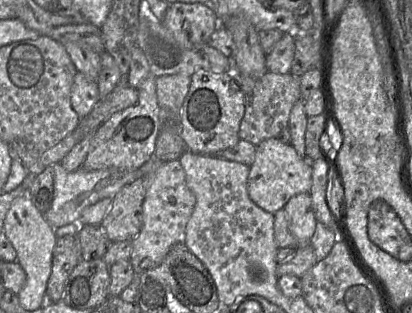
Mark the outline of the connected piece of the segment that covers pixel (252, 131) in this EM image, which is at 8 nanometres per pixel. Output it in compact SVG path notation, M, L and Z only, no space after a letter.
M268 71L258 79L236 72L238 84L245 96L245 113L240 123L240 139L259 145L266 139L277 138L288 128L289 116L294 104L301 99L300 80L291 73L277 74Z

